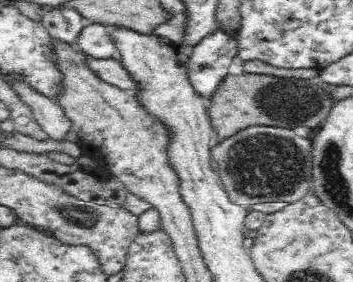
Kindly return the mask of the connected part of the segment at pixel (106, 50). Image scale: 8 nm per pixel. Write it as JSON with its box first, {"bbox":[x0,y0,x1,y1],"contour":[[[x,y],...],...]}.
{"bbox":[76,24,117,59],"contour":[[[103,24],[84,26],[77,37],[76,48],[96,59],[114,57],[117,47]]]}

